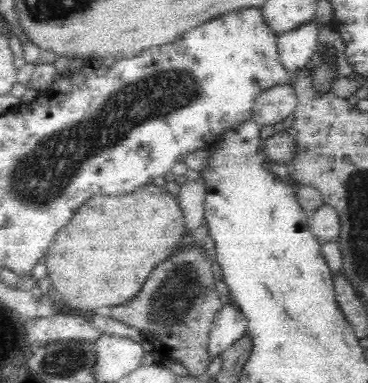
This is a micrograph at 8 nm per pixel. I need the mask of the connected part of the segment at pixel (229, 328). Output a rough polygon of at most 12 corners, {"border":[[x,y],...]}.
{"border":[[233,302],[213,319],[208,355],[213,359],[247,335],[247,321]]}

